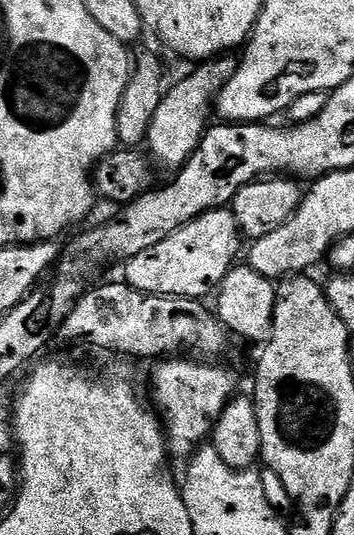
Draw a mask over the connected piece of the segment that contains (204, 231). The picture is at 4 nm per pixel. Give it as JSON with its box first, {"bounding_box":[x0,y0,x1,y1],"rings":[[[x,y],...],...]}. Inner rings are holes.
{"bounding_box":[123,208,243,299],"rings":[[[232,208],[212,209],[167,235],[163,243],[155,243],[155,247],[147,247],[147,251],[130,257],[124,262],[123,277],[127,284],[144,293],[154,293],[160,297],[205,299],[234,268],[241,241],[243,234]]]}

